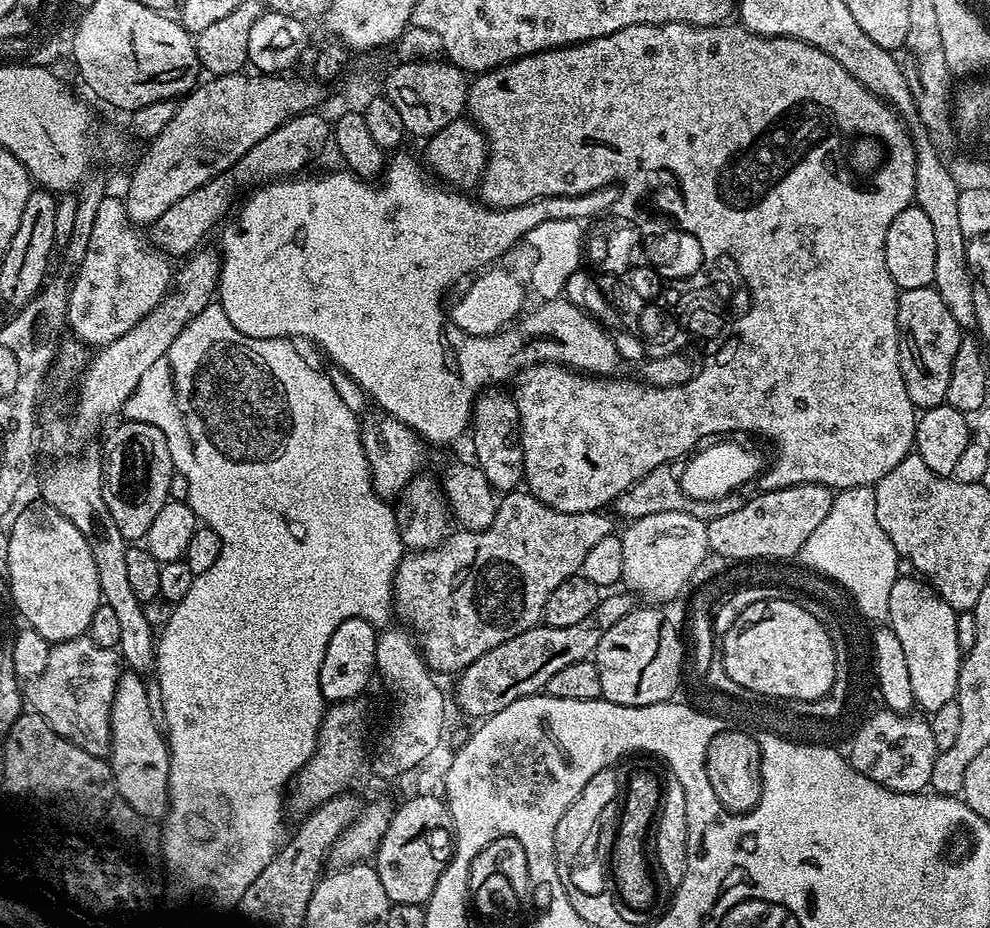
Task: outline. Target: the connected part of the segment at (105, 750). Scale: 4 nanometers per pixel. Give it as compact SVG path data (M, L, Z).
M75 636L51 645L46 668L31 681L32 689L26 696L32 699L31 707L48 720L49 726L59 735L88 751L92 755L107 757L112 747L112 703L122 675L122 657L115 647L94 642L91 636Z

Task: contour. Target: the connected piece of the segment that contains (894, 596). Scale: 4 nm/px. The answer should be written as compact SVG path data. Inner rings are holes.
M897 575L894 586L890 586L890 602L888 603L887 627L898 634L898 642L902 642L902 654L906 654L906 667L910 669L910 690L913 701L925 708L928 714L936 712L942 706L953 703L956 699L958 674L962 653L958 646L958 613L938 593L931 584L913 576Z

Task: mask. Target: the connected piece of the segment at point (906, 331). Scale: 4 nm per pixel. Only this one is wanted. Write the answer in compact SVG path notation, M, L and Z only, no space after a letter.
M935 287L905 288L899 293L899 298L896 325L900 331L900 369L906 382L906 394L910 394L910 402L918 410L933 408L946 401L946 386L950 386L950 370L954 366L954 354L958 354L962 326L954 322L950 310L946 310L946 302L942 302Z

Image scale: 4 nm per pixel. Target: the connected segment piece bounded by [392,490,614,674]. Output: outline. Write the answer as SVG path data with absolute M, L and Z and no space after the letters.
M527 490L505 492L499 497L494 522L486 530L482 530L481 532L456 530L445 538L441 544L437 544L435 548L412 550L401 558L400 565L396 571L395 582L392 584L392 602L395 619L400 619L401 621L397 621L401 625L407 626L417 637L422 638L424 659L427 660L428 666L432 669L433 673L452 672L451 674L459 674L463 672L466 666L470 666L470 662L482 658L482 654L486 654L486 650L494 650L494 646L498 646L518 634L522 634L526 630L537 627L541 623L544 607L550 598L550 594L554 594L554 590L558 590L558 586L562 586L562 582L566 578L570 578L580 572L582 562L586 562L586 554L590 554L590 549L601 538L613 535L613 517L611 515L608 517L608 514L604 510L599 512L559 512L543 504L539 498Z

